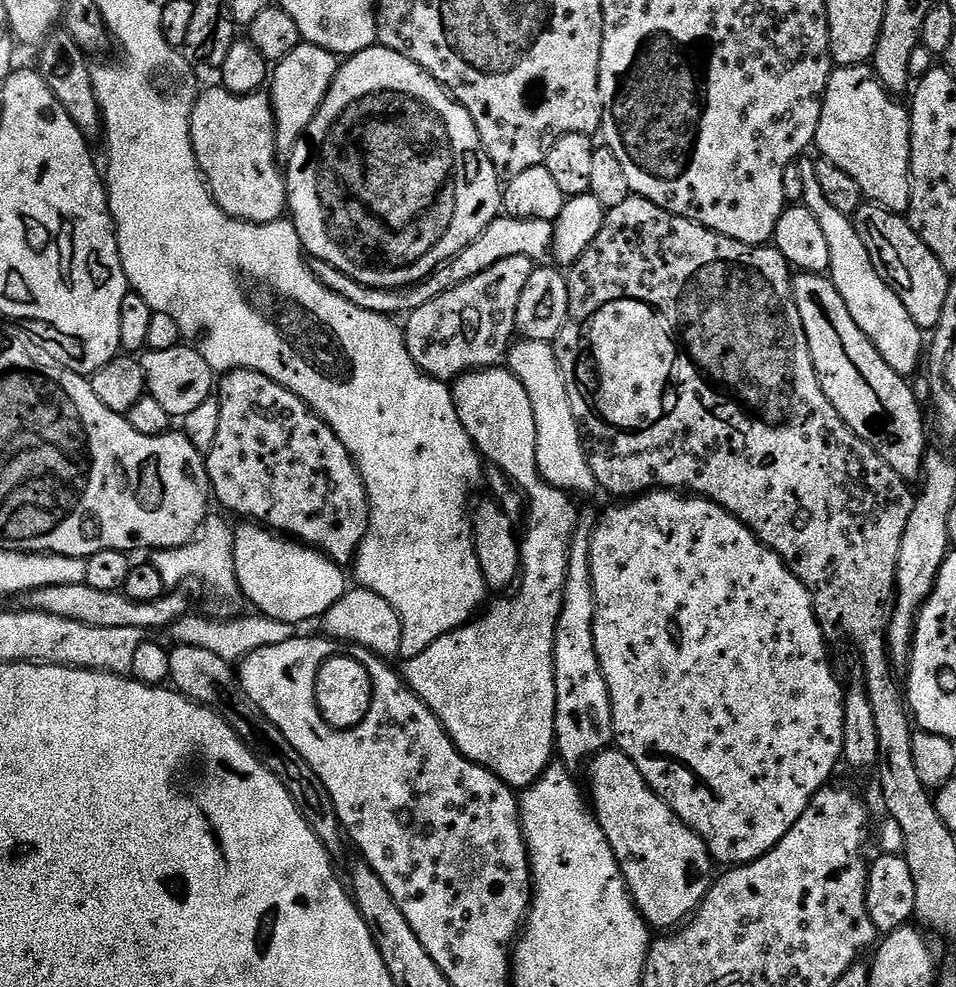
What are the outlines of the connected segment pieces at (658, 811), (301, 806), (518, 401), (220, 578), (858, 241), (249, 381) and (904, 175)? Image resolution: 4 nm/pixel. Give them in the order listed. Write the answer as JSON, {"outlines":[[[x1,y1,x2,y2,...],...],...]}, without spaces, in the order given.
{"outlines":[[[597,752,590,761,591,768,590,800,594,805,594,815,618,858,618,866,628,883,628,893,632,895,636,909,653,929,672,930,683,925,699,909,714,876,714,861,708,852,708,843,689,824,677,818,676,811,648,785,638,766,634,766,634,762,625,752]],[[182,644,173,647,169,651,168,657,170,658,168,680,175,691,181,692,196,704,201,704,203,708,211,708,219,712,221,718,228,724,233,726,256,724,252,728,252,740,250,736,250,744,256,755,279,778,282,786,286,786,286,790,290,790,298,810,304,815,306,822,314,830,314,834,318,834,318,838,324,843,326,850,333,854,339,854,343,850,344,844,346,845,346,836,341,829,340,820,336,816,334,802,330,798,326,786,322,786,322,778,318,778,318,774,314,774,314,770,308,765,306,758,302,758,302,754,298,754,298,750,294,750,294,746,290,746,290,742,286,742,286,738,277,732,273,724,265,722,262,710,258,710,258,706,254,706,252,699,244,693,237,669,222,658,218,658,218,654,214,654,211,650,202,650,202,646]],[[493,366,490,368,482,368,475,372,465,372,464,375,456,377,451,385,452,401,458,410,458,418,460,425,466,430,468,437,472,439,472,443,476,445,477,452,485,461,497,463,498,466,505,471,506,475,512,480,522,491,526,497,526,523,528,529,525,530,524,536,519,541,520,546,520,566,518,569,518,587,513,596,504,596,501,600,496,600,492,605,487,605,486,611,483,614,477,615,475,618,463,624,460,628,454,629,452,632,447,632,442,638,435,640,430,646,426,646,426,650,422,650,422,654,411,657,407,661,408,664,402,668,404,683,412,687,412,692,418,694,418,698,422,698,422,702,426,702,426,706,430,706,430,710,442,722,442,726,447,730,448,737,455,743,457,750,462,753,468,760,480,764,484,768,489,768,500,780,505,780,514,790,523,790,529,788,536,779,538,779,549,764,553,763,554,753,556,752,556,727,554,726,554,718,556,717,556,687,554,686,554,634,558,626,558,618,562,610,562,602,564,601,564,587,566,586,566,570,568,569,568,547,572,544,572,533,576,531,578,517,576,517,576,508,572,505,573,497,565,492,562,488,555,488,553,484,548,484,544,481,538,470,538,454,536,447,538,446,538,434,536,433,536,423,534,422,534,406,530,406,530,394,526,394,526,386,522,386,519,378,508,371,504,366]],[[209,514,190,543,178,548,157,549,151,555,150,563,158,570,165,587,178,588,182,582,194,579,204,582,220,598,237,599,239,588,234,570,233,534,233,527,229,527,222,517]],[[811,155,799,157,800,173,802,174,803,207,814,214,818,226,822,226,822,235,830,245,830,266,828,272,838,290,842,294,842,302,846,302,846,310,850,310,854,322,858,322,858,330,866,334,874,342,884,360,896,373,905,378,911,377,916,367,921,367,926,356,925,333,906,314,906,306,902,306,902,298,874,270,874,262,870,262,870,250,866,250,866,242,858,234,853,217,841,214,822,191,816,173,816,160]],[[235,368,233,372,223,373,218,380,218,399,220,409,218,410,218,438,214,438,212,451,207,453,206,463,208,465,208,482,211,495,224,508,229,508,236,516,244,516,245,521,255,522,277,534,283,534,288,538,295,538,310,548,316,549,330,557,335,564,348,566,355,561,356,551,360,549,360,540,364,537,364,529,368,527,368,495,366,486,362,482,362,474,354,462,354,458,342,446,338,434,323,420,318,413,313,412,298,394,281,388,278,382,266,378,262,373,245,368]],[[867,63,845,64,843,66,833,67,832,74,828,77,826,94,822,100,822,114,818,118,818,130,816,131,814,148,815,151,820,151,819,155,823,159,834,162,840,170,846,170,850,174,850,178,854,178,854,182,858,182,858,190,865,201,880,204,892,212,904,214,907,213,908,207,910,206,910,190,912,189,912,175,910,174,910,112,905,105,903,108,896,100,899,99,893,93,889,92,879,77,876,76,875,68,869,66]]]}

